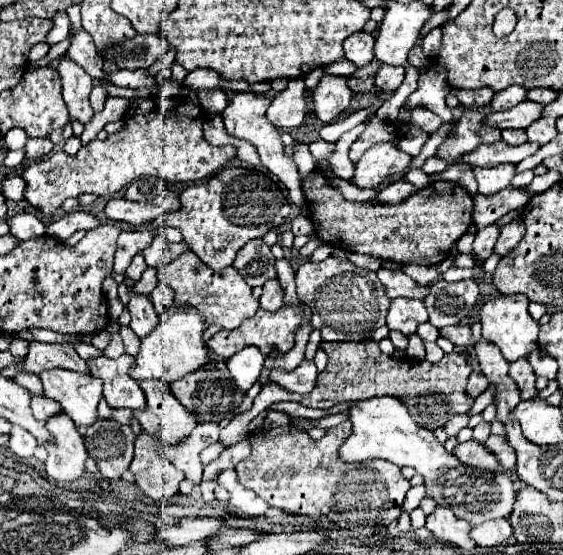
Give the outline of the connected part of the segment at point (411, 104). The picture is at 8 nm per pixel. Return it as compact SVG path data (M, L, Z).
M429 66L427 70L421 72L419 88L413 94L409 94L405 106L409 110L412 110L416 106L429 108L431 112L435 112L435 114L439 114L443 118L443 124L447 124L447 122L455 120L453 112L445 104L445 96L447 94L449 94L449 90L445 86L445 74L443 74L443 70L437 70L433 66Z

